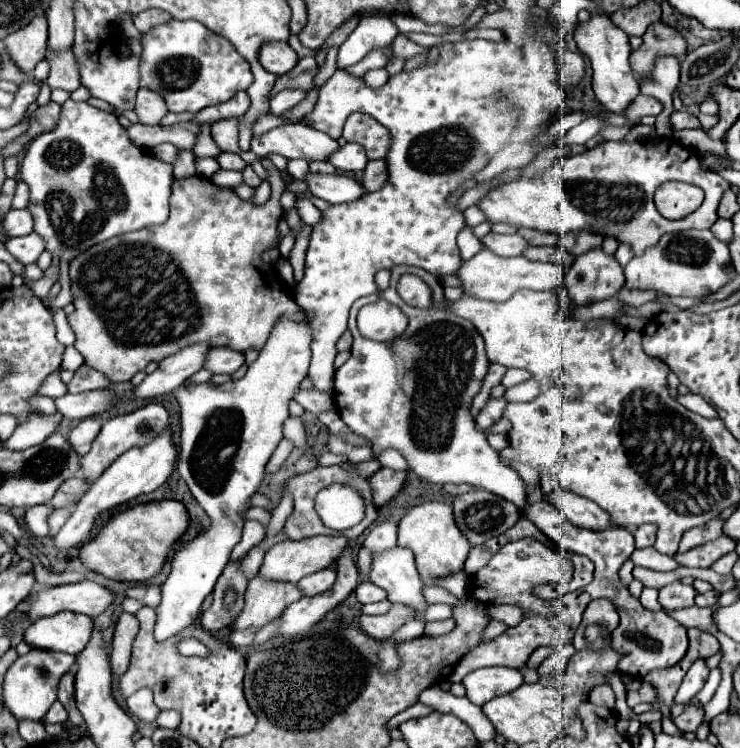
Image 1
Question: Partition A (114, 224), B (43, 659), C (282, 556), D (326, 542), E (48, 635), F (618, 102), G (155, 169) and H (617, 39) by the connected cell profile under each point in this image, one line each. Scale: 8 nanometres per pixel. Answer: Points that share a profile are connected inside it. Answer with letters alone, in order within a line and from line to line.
A G
B
C D
E
F H

